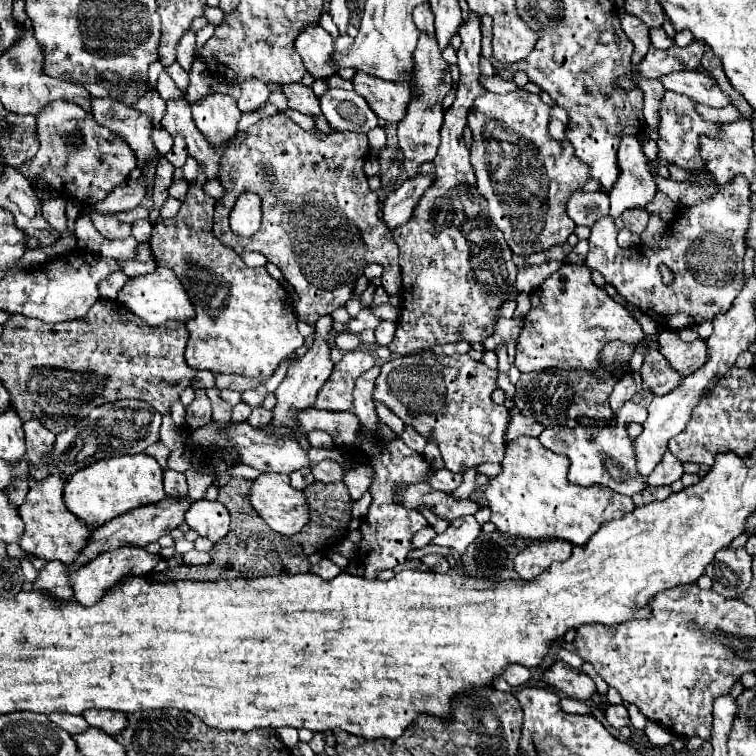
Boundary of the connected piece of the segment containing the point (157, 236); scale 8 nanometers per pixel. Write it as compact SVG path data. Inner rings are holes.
M199 168L197 178L189 184L179 214L175 218L159 216L153 222L149 246L157 266L171 268L177 274L195 308L195 316L185 322L189 330L185 348L187 364L197 370L213 370L217 374L243 374L265 382L283 358L289 358L295 348L303 346L303 336L297 332L297 314L287 290L275 278L271 278L265 268L245 266L239 254L217 242L213 234L215 198L203 192L205 182L205 172Z

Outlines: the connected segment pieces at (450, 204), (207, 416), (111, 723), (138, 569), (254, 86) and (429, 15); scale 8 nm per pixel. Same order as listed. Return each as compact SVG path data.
M469 12L469 18L459 26L461 46L457 50L461 82L457 84L457 98L449 110L445 110L443 126L441 126L441 144L435 164L435 182L429 186L425 196L421 196L413 216L407 224L393 230L393 238L399 244L399 264L403 274L403 302L401 302L401 322L397 322L395 338L388 345L389 350L395 354L411 354L435 344L447 342L483 342L495 326L499 306L509 300L509 294L515 290L515 274L517 266L511 260L511 250L497 226L493 226L485 198L479 196L475 186L475 170L469 162L469 150L463 144L463 128L467 126L465 114L469 114L469 106L473 106L473 98L483 94L485 88L479 86L479 58L481 58L481 16Z
M195 390L195 400L187 406L187 428L195 430L211 422L211 402L205 390Z
M87 710L83 714L83 718L93 726L93 728L99 728L103 732L107 732L109 736L117 736L121 734L129 720L127 720L127 714L123 712L113 712L113 710Z
M121 546L121 548L117 548L109 554L99 554L95 560L91 560L91 562L79 566L77 570L73 570L69 574L69 582L71 582L71 588L75 592L77 602L81 602L85 606L91 606L101 598L101 594L107 588L117 584L125 574L149 574L157 566L159 560L161 560L159 554L151 554L141 546Z
M247 78L245 82L241 82L241 92L243 94L237 100L237 106L241 112L257 110L269 98L269 86L259 78Z
M421 4L413 10L413 22L415 26L419 28L421 34L427 34L427 36L435 36L435 26L433 26L433 12L429 8L429 4Z

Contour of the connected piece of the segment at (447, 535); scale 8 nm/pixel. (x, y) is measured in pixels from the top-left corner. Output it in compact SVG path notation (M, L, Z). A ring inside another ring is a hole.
M475 516L457 518L457 522L451 522L449 528L443 534L437 534L433 538L433 544L455 548L459 554L467 550L467 546L481 534L481 524L475 520Z

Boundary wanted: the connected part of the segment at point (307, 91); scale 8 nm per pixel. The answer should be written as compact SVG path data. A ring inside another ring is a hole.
M289 84L289 86L281 86L281 92L287 98L289 108L299 110L303 114L315 116L321 114L319 110L319 98L313 94L311 88L307 88L305 84Z

